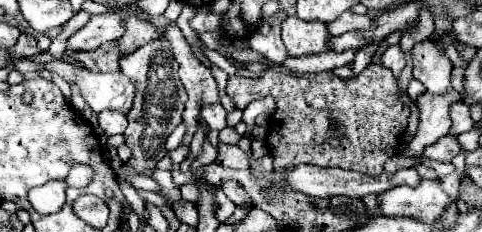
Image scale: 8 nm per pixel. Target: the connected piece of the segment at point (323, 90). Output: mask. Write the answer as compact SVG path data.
M369 64L351 80L343 80L331 72L307 76L267 72L263 78L235 74L227 80L227 96L237 108L245 108L267 94L273 94L277 102L267 134L275 170L295 164L315 164L379 176L385 160L397 154L399 136L407 128L409 108L397 98L397 80L391 70L381 64Z

